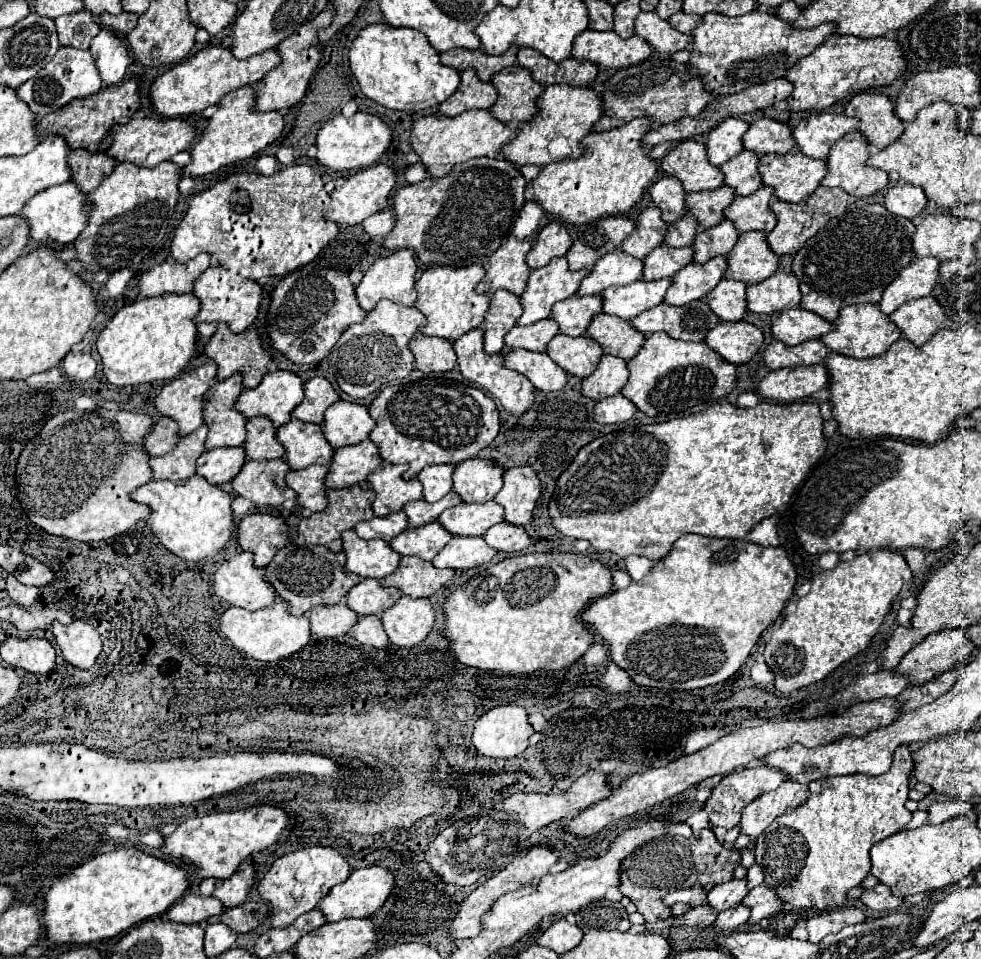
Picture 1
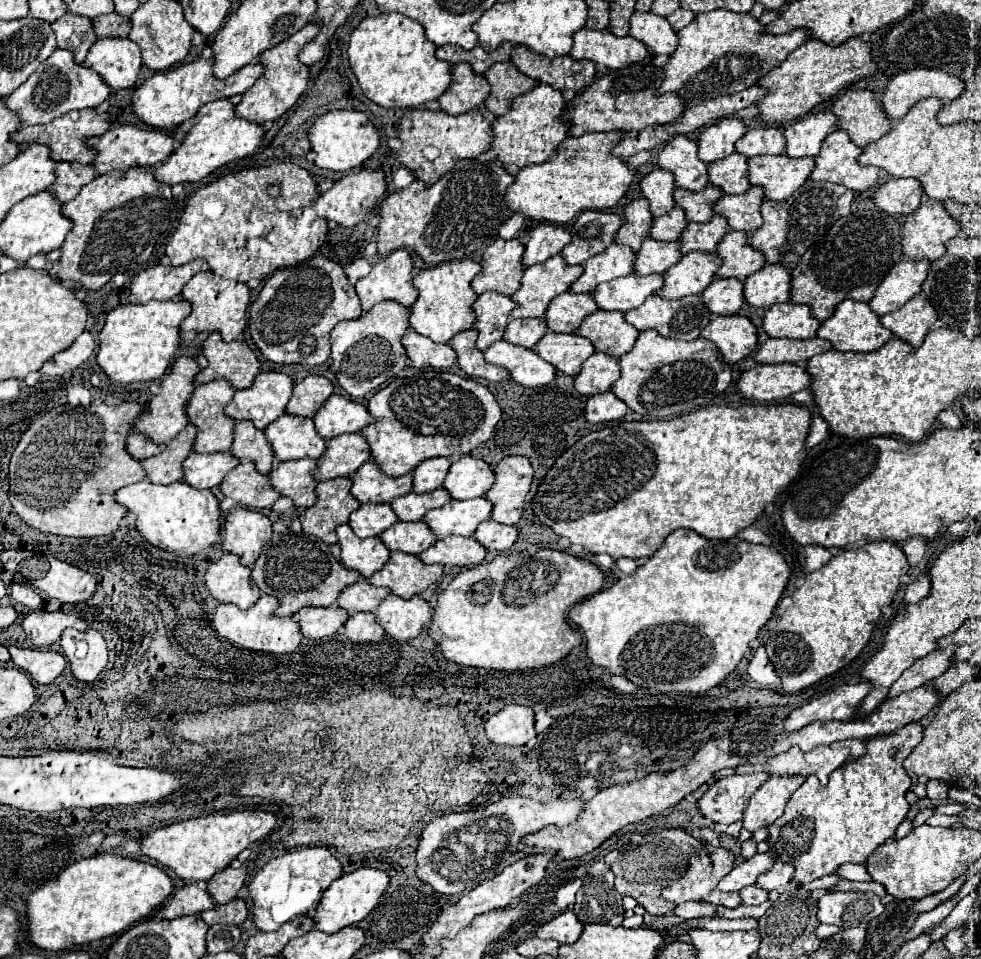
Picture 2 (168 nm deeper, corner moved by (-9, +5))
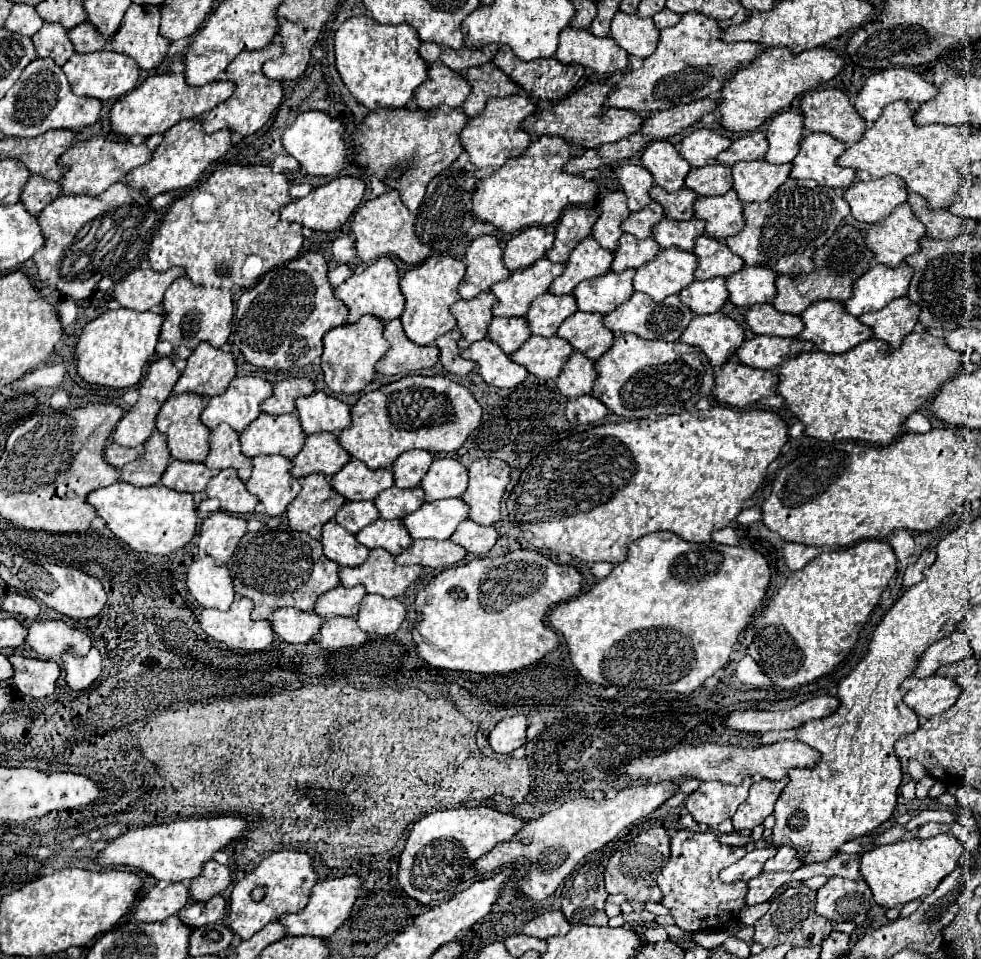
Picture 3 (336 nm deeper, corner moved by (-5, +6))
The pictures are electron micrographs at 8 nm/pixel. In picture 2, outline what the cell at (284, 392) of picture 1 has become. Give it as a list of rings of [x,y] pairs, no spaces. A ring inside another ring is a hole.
[[[262,371],[254,385],[234,393],[232,401],[226,405],[226,415],[236,421],[250,419],[258,429],[266,429],[274,419],[286,413],[286,403],[294,381],[278,371]]]

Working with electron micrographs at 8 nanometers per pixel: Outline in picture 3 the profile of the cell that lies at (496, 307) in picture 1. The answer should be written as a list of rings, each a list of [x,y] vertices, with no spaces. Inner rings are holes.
[[[482,292],[472,300],[458,300],[452,304],[452,314],[458,322],[462,338],[458,340],[460,348],[468,348],[470,344],[486,338],[486,328],[492,320],[494,294]]]

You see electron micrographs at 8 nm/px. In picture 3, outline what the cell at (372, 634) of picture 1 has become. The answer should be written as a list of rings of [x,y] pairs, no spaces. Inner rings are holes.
[[[328,618],[320,626],[320,636],[312,638],[322,650],[338,650],[348,646],[360,646],[366,642],[366,632],[362,632],[354,618]]]

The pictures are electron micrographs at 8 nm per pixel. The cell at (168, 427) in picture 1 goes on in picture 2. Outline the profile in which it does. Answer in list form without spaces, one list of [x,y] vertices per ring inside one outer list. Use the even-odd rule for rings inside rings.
[[[132,431],[128,435],[128,441],[126,441],[126,449],[128,453],[134,457],[134,459],[146,459],[146,457],[152,457],[152,455],[158,455],[166,449],[164,443],[154,443],[150,441],[148,437],[144,437],[142,433],[136,433]]]

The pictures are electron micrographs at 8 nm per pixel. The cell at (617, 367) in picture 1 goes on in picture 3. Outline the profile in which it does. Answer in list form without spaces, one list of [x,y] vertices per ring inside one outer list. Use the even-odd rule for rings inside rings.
[[[572,352],[566,360],[566,366],[562,366],[562,372],[556,378],[556,386],[566,398],[576,398],[590,394],[594,380],[594,362],[580,352]]]

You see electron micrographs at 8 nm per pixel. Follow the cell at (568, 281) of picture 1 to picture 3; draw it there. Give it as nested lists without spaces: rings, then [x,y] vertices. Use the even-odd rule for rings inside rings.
[[[540,258],[528,268],[512,272],[508,280],[498,282],[490,288],[496,296],[492,308],[494,316],[524,316],[530,308],[530,302],[544,294],[552,280],[564,272],[566,264],[554,264],[548,258]]]

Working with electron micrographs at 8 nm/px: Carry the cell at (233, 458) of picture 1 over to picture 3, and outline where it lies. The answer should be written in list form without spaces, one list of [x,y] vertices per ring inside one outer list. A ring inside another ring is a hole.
[[[172,460],[161,478],[161,483],[178,492],[202,492],[206,490],[212,476],[216,476],[216,470],[208,470],[202,462],[180,462]]]

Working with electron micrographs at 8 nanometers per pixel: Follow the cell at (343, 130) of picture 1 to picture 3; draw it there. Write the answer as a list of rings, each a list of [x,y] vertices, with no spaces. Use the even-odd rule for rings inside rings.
[[[320,110],[302,112],[282,134],[282,148],[296,158],[296,162],[310,176],[334,176],[344,168],[346,162],[346,142],[344,142],[344,124],[340,118],[330,118]]]

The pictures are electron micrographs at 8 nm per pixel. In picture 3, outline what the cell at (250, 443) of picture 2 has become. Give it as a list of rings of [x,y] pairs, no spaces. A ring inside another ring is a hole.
[[[220,424],[218,428],[212,430],[212,434],[210,434],[210,454],[206,456],[204,464],[208,468],[216,468],[216,470],[234,468],[238,472],[238,478],[242,478],[242,480],[250,478],[250,470],[252,470],[250,458],[240,452],[238,432],[234,432],[226,424]]]

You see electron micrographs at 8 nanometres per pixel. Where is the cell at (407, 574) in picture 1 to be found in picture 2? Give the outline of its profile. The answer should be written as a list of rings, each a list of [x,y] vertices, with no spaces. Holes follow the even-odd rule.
[[[392,551],[390,561],[376,575],[370,577],[370,583],[376,587],[386,587],[402,599],[422,593],[432,583],[444,575],[444,565],[426,565],[418,555],[406,555],[402,551]]]

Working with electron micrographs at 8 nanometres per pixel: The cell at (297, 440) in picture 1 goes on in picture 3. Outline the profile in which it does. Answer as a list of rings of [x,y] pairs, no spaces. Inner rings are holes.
[[[294,412],[284,416],[260,414],[244,432],[240,432],[240,446],[248,458],[254,454],[280,454],[294,458],[304,444],[304,432]]]

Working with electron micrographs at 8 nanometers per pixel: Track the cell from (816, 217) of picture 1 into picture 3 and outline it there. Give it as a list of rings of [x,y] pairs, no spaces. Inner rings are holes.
[[[786,180],[766,202],[750,202],[744,204],[744,228],[736,234],[726,238],[726,246],[744,260],[748,266],[766,266],[776,274],[806,274],[812,272],[812,256],[818,246],[834,234],[842,218],[850,214],[850,206],[844,202],[840,190],[820,186],[814,180]]]

